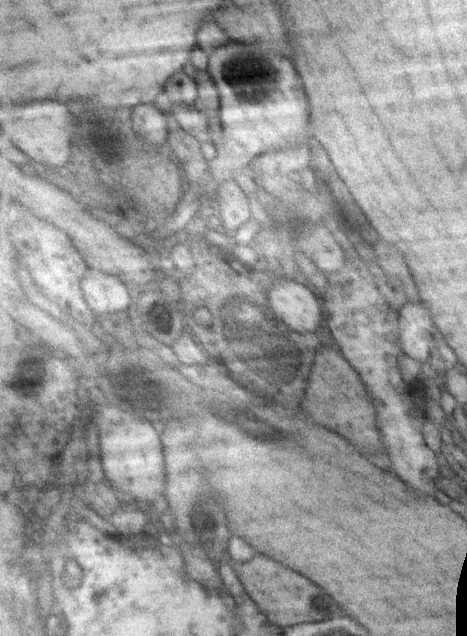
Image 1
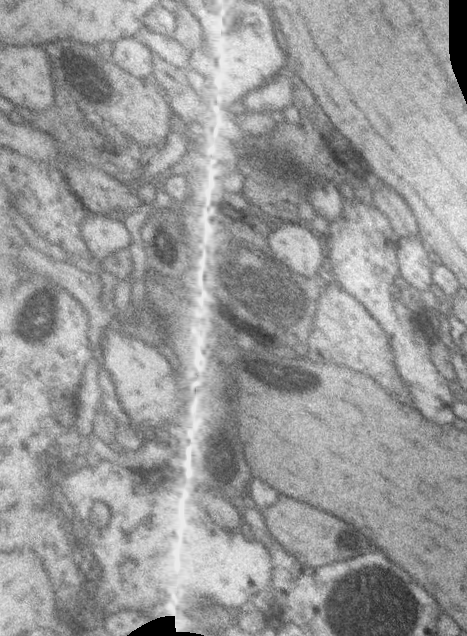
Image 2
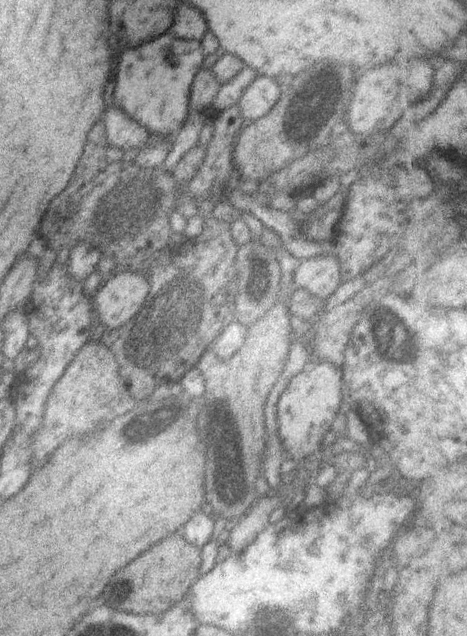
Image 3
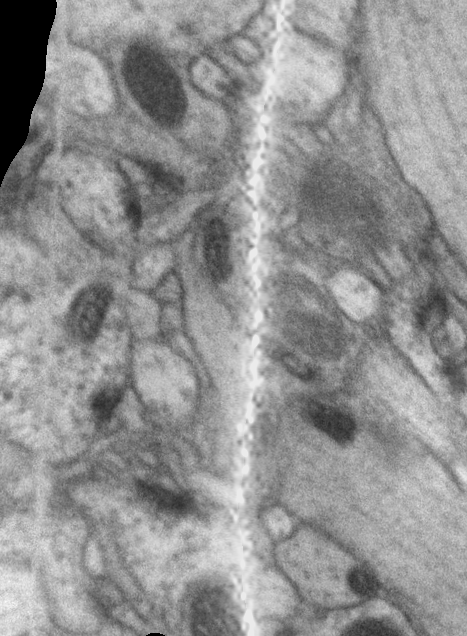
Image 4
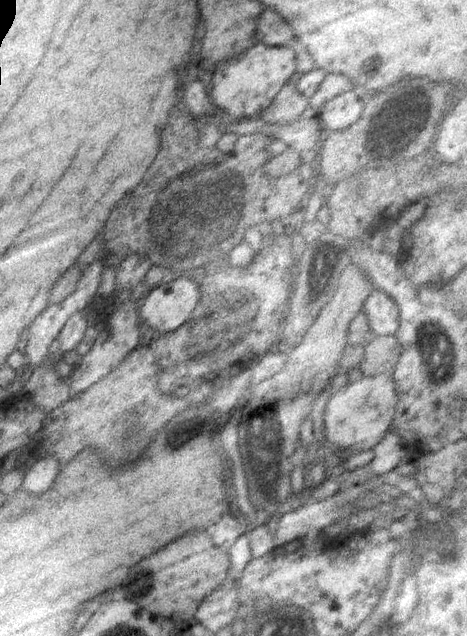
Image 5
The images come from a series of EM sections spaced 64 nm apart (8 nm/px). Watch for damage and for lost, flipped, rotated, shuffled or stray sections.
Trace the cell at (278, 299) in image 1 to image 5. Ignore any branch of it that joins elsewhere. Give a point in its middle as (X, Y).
(167, 308)

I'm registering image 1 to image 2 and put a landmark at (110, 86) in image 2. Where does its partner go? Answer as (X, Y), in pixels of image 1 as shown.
(125, 148)

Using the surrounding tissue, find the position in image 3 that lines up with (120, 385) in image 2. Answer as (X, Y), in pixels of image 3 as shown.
(325, 421)

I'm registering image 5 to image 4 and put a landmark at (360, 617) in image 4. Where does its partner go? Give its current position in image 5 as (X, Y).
(138, 620)

